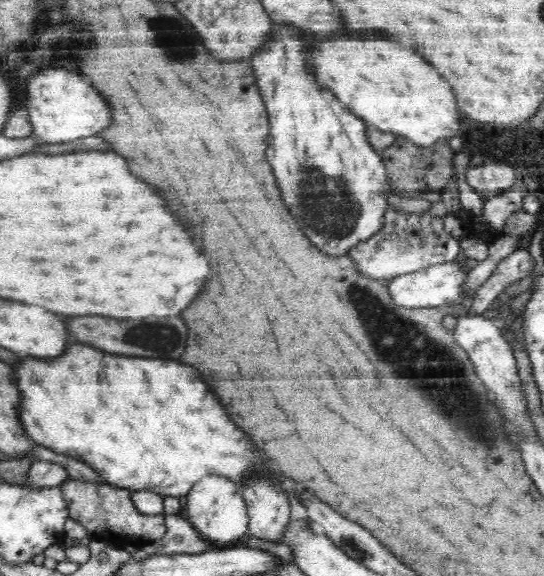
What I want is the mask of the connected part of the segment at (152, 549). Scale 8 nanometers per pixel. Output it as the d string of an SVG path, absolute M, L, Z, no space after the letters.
M165 515L166 534L155 540L146 552L151 555L199 554L215 547L183 515Z

